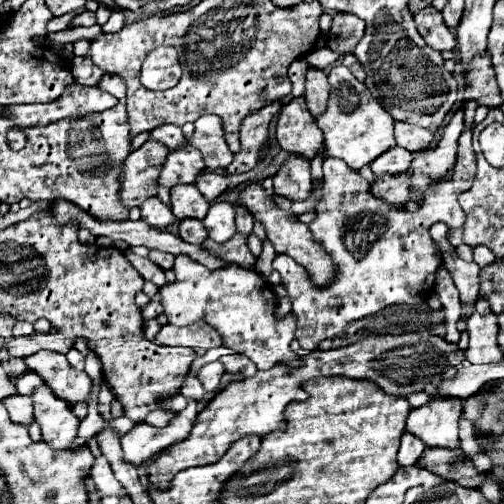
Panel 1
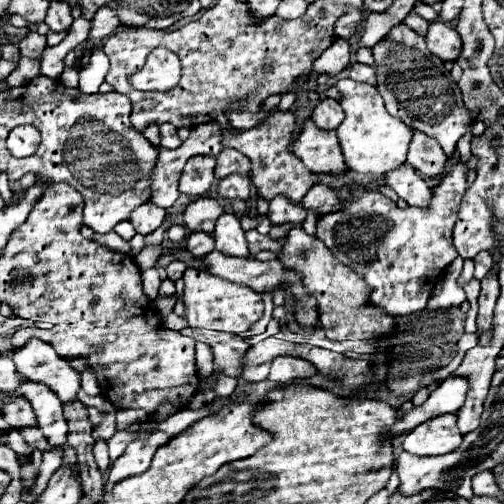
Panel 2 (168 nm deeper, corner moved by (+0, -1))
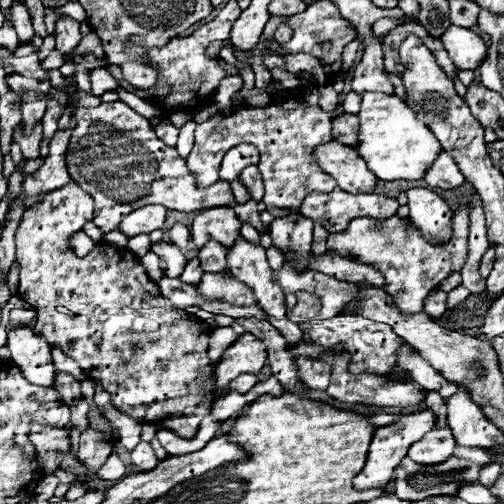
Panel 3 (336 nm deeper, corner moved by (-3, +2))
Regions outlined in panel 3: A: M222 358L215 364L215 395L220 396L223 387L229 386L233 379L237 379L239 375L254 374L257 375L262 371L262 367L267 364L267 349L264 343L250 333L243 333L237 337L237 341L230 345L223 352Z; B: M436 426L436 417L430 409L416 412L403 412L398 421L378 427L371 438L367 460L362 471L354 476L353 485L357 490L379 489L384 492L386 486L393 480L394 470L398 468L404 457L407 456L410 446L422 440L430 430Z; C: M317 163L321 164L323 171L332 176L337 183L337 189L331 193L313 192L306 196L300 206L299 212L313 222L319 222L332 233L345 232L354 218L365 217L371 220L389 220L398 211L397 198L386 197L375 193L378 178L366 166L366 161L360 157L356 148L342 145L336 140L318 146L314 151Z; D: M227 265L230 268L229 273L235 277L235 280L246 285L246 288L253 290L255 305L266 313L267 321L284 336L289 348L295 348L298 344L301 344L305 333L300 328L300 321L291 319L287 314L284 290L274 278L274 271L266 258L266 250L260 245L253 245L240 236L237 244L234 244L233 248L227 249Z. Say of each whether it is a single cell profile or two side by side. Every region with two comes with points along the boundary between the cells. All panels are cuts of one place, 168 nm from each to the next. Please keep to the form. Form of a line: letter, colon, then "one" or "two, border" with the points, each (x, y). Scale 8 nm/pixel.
A: one
B: one
C: two, border (337, 187), (339, 186), (344, 191), (351, 193), (374, 192)
D: one

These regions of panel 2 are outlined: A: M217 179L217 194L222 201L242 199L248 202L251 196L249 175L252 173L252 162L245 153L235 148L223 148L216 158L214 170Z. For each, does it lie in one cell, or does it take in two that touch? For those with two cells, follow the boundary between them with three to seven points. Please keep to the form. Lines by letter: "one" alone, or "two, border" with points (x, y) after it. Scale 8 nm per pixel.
A: two, border (248, 175), (231, 173), (217, 181)

